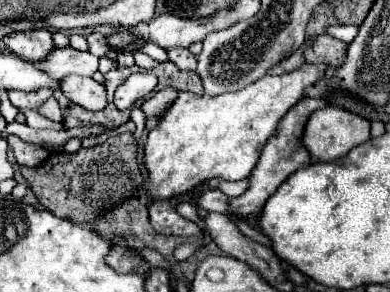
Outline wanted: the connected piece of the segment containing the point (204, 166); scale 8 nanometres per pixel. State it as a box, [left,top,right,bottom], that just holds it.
[144,65,328,199]

